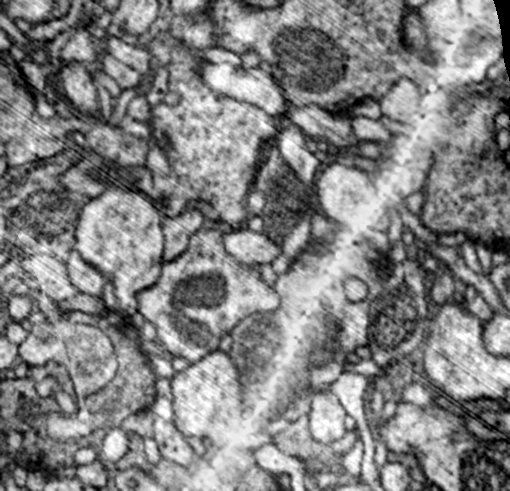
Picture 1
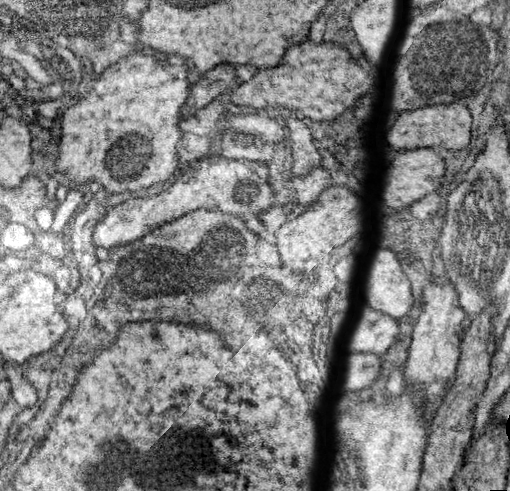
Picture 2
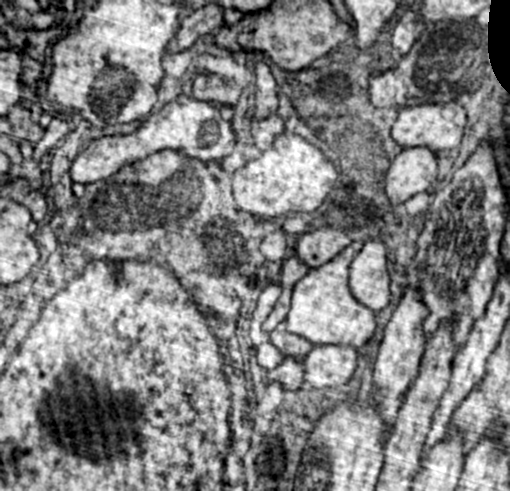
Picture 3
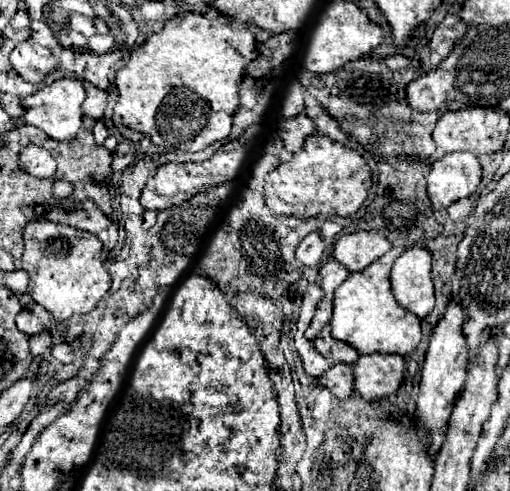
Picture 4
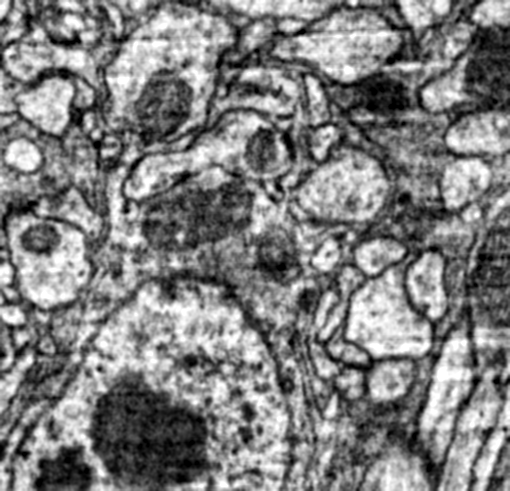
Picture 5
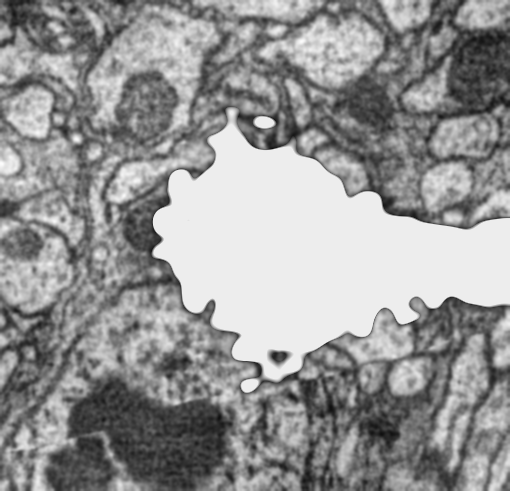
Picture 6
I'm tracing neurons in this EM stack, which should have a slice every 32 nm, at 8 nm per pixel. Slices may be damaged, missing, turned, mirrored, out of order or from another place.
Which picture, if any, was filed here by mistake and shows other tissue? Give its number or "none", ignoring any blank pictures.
1

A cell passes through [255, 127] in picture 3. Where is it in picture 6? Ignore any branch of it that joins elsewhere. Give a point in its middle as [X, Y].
[305, 142]

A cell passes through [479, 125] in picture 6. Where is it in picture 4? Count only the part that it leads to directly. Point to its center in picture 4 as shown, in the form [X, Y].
[482, 131]

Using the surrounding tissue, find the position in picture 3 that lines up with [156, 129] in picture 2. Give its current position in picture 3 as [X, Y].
[138, 67]

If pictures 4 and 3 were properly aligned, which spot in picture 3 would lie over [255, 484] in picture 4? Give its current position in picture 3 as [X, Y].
[206, 473]

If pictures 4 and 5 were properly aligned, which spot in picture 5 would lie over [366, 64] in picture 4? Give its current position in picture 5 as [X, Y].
[385, 73]

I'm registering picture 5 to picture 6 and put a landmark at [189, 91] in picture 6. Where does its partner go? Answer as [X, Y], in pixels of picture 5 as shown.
[208, 86]

